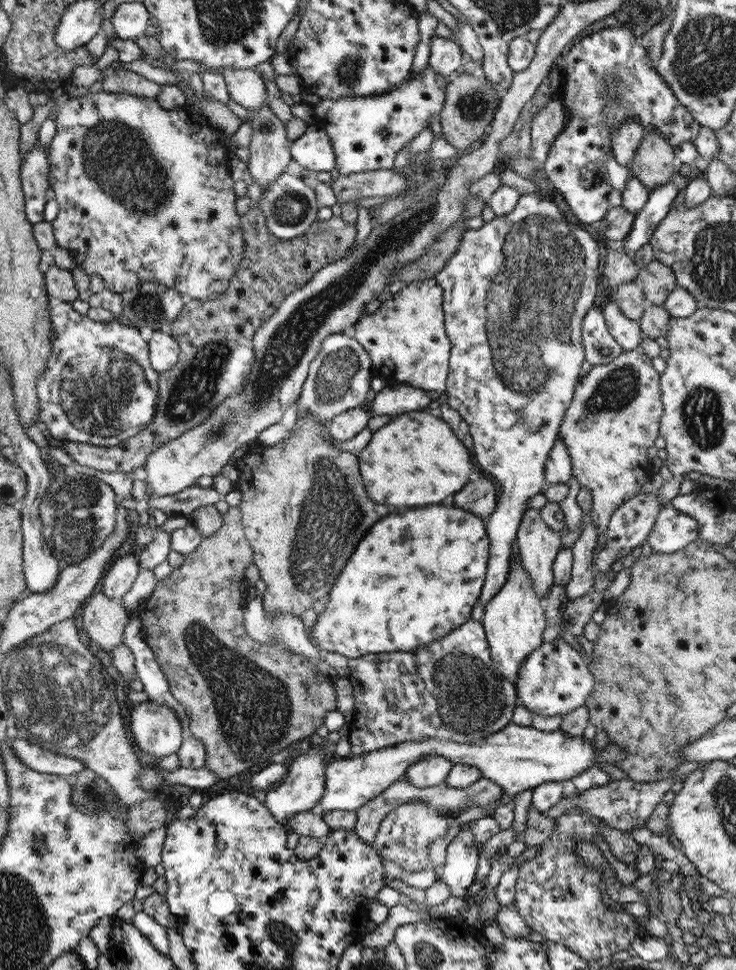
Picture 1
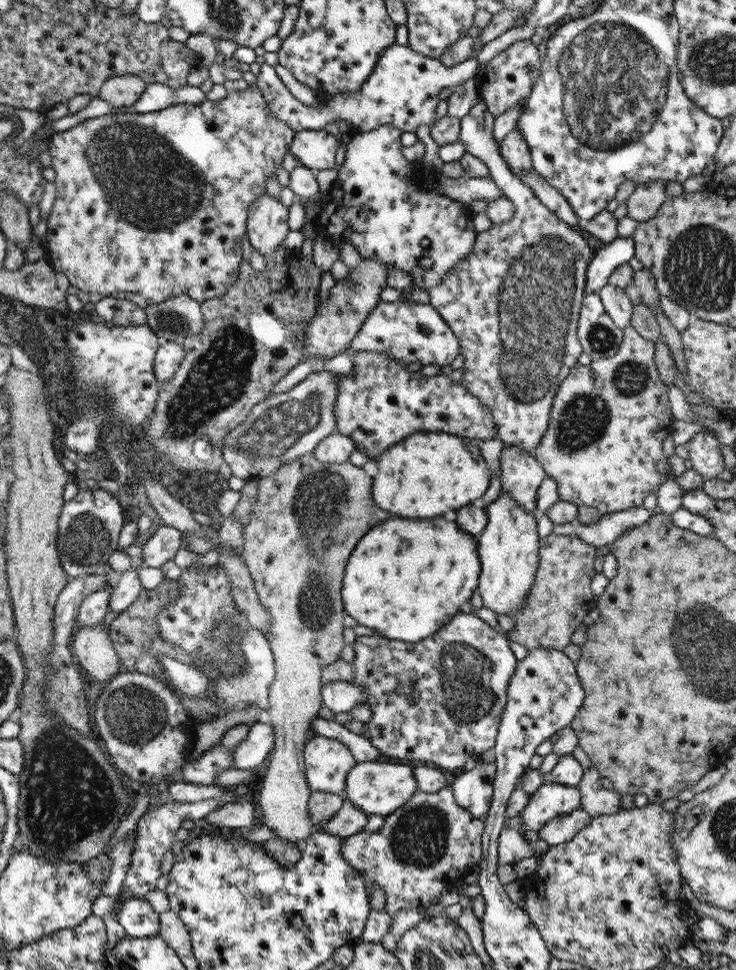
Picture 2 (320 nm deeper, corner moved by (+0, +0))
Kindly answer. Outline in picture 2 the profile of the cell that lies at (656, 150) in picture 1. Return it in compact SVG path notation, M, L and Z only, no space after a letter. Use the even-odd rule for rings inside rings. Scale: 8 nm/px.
M653 180L650 184L640 184L625 202L627 217L637 223L650 220L668 198L665 193L667 182Z

